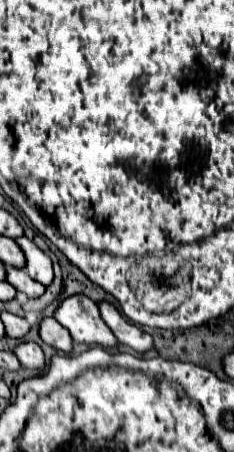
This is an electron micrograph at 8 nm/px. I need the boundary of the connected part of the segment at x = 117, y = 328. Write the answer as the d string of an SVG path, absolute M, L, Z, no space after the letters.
M100 302L100 314L104 318L104 322L110 326L110 330L114 332L114 336L118 338L120 344L126 344L130 346L132 350L144 354L148 350L154 348L154 342L152 342L152 336L146 334L144 330L140 330L138 326L130 324L112 304L108 302Z

